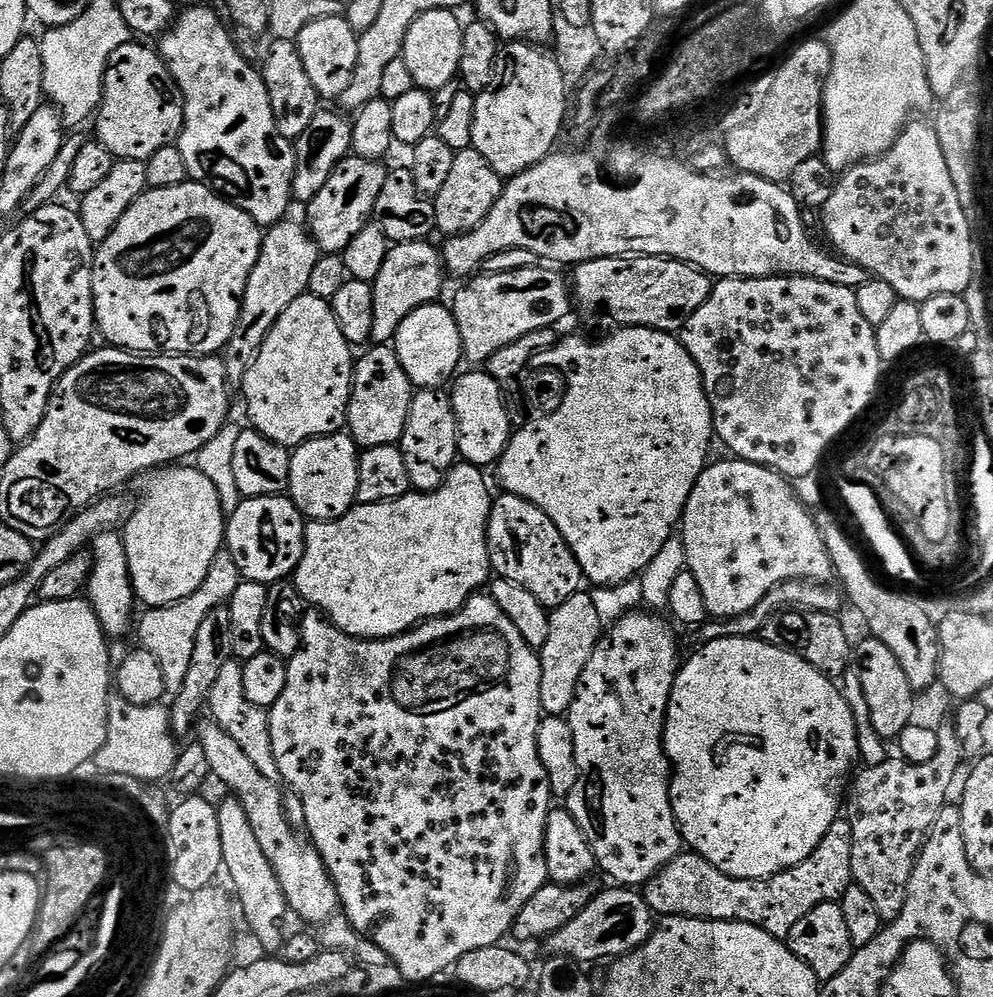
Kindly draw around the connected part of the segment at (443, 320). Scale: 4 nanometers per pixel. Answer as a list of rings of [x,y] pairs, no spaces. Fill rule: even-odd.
[[[437,302],[418,306],[402,321],[396,331],[394,341],[396,353],[402,362],[402,370],[406,370],[412,387],[416,390],[443,389],[457,375],[456,367],[464,360],[458,322],[454,318],[451,307],[444,305],[443,308],[442,305],[443,303]]]

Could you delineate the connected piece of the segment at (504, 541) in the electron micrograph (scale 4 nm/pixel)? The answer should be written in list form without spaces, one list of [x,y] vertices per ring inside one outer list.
[[[509,492],[497,495],[492,501],[488,519],[488,557],[499,579],[518,582],[518,586],[530,590],[530,594],[549,610],[562,606],[566,598],[574,598],[574,594],[581,591],[583,584],[580,583],[586,580],[558,526],[554,526],[538,506]]]

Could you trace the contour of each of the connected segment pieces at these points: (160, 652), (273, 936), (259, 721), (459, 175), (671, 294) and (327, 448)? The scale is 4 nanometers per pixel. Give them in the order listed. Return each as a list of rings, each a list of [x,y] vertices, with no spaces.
[[[222,550],[214,558],[202,586],[198,586],[198,590],[194,590],[194,594],[161,608],[147,609],[141,620],[139,617],[139,647],[150,650],[150,654],[154,654],[154,658],[162,670],[162,682],[166,682],[166,693],[169,697],[176,697],[182,690],[182,684],[189,671],[190,658],[193,657],[198,626],[205,621],[206,614],[220,605],[227,605],[228,599],[234,594],[234,590],[238,590],[241,582],[242,577],[238,566],[235,565],[234,558],[227,550]]]
[[[234,798],[219,801],[218,831],[222,834],[223,871],[228,872],[228,880],[236,891],[236,900],[244,911],[244,920],[252,927],[256,940],[265,948],[265,953],[276,954],[281,951],[286,939],[286,932],[280,929],[284,915],[289,915],[290,909],[282,886],[278,882],[278,874],[274,874],[274,866],[270,866],[270,858],[266,858],[254,834],[254,826],[250,826],[250,818],[246,818],[246,810]]]
[[[235,658],[226,662],[210,689],[206,712],[218,726],[222,726],[222,730],[226,730],[226,734],[230,734],[230,738],[234,738],[234,742],[238,742],[238,746],[242,746],[246,758],[250,758],[250,762],[254,762],[254,766],[258,766],[258,770],[262,770],[266,778],[279,781],[280,771],[278,762],[274,762],[274,746],[270,742],[268,714],[265,709],[254,706],[250,698],[246,698],[246,690],[242,683],[243,669],[243,663]]]
[[[476,148],[457,152],[454,166],[451,167],[442,190],[438,190],[434,197],[435,231],[441,232],[441,237],[447,238],[474,230],[483,222],[486,214],[490,214],[494,202],[498,202],[505,183],[505,177],[499,176],[490,166],[490,162],[486,162],[486,158],[478,154]]]
[[[611,256],[587,260],[570,272],[570,288],[577,305],[605,312],[616,326],[653,328],[679,333],[712,293],[713,277],[692,264],[668,256]]]
[[[351,435],[319,436],[292,452],[287,495],[312,522],[337,520],[356,504],[358,490],[358,445]]]

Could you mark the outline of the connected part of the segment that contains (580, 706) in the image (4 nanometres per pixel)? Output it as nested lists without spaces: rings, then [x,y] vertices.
[[[637,610],[635,612],[631,612],[628,616],[623,616],[617,624],[611,625],[610,631],[612,632],[603,637],[600,641],[600,645],[594,650],[594,654],[590,658],[590,662],[586,666],[586,670],[582,672],[582,678],[580,679],[580,685],[578,686],[578,690],[576,691],[576,697],[574,698],[574,702],[572,703],[572,709],[566,713],[566,719],[572,728],[572,733],[574,734],[574,750],[576,751],[576,757],[578,758],[578,766],[580,767],[580,777],[578,778],[578,782],[574,786],[574,790],[570,795],[566,797],[566,807],[569,812],[571,812],[572,817],[578,822],[578,826],[582,826],[582,834],[586,834],[586,838],[590,842],[590,850],[594,850],[594,854],[596,855],[596,863],[598,865],[599,871],[602,873],[605,872],[606,875],[609,876],[609,881],[615,882],[620,886],[643,886],[648,883],[648,881],[660,873],[667,864],[669,864],[675,856],[679,856],[682,849],[685,847],[684,837],[680,834],[680,825],[676,823],[676,815],[674,814],[674,810],[672,809],[672,785],[670,783],[670,761],[668,759],[668,753],[664,750],[664,724],[668,721],[668,703],[670,702],[670,694],[672,693],[672,687],[674,686],[674,682],[676,681],[676,674],[680,670],[680,665],[682,663],[682,655],[680,656],[680,652],[676,649],[676,636],[672,633],[673,625],[669,623],[667,619],[663,620],[663,615],[657,614],[652,610]]]

